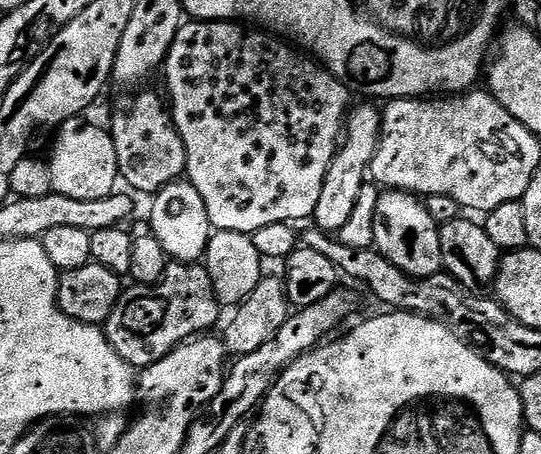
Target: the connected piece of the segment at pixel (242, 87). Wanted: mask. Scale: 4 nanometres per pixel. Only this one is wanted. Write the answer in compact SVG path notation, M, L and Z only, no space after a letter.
M191 20L180 28L173 40L173 48L165 63L166 74L169 109L172 118L175 119L177 132L185 144L187 157L185 178L193 184L193 188L197 188L197 192L201 192L201 200L205 200L205 208L209 212L209 220L215 230L253 235L257 232L257 228L265 228L269 224L282 222L300 224L299 222L305 221L306 218L308 221L314 215L317 200L321 200L321 188L325 184L325 176L333 164L336 152L339 151L341 139L345 134L345 123L349 117L349 105L347 106L349 91L339 79L331 75L330 70L324 68L318 61L312 60L306 53L300 52L294 45L270 33L248 28L238 21Z

